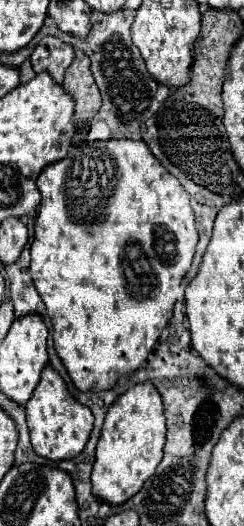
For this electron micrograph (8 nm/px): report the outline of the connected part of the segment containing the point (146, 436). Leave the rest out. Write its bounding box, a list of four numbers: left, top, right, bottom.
[91,382,165,506]

